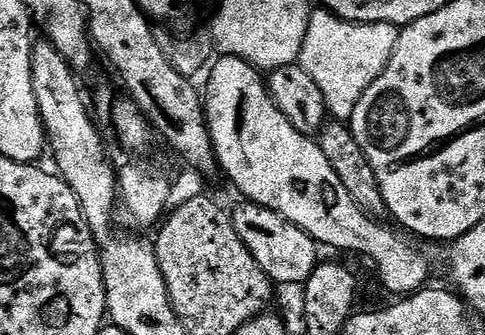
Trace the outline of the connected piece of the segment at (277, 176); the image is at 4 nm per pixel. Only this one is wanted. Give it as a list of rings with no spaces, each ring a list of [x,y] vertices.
[[[228,55],[217,58],[211,67],[208,95],[206,91],[208,131],[212,134],[219,170],[228,174],[229,181],[244,194],[243,198],[277,211],[286,221],[301,227],[317,244],[325,243],[336,251],[357,251],[373,259],[385,289],[393,291],[396,297],[407,297],[421,290],[429,282],[427,257],[407,234],[391,231],[384,227],[388,225],[371,219],[354,205],[350,193],[338,181],[338,173],[330,169],[330,161],[326,161],[319,142],[298,133],[277,109],[261,72],[247,61]]]

